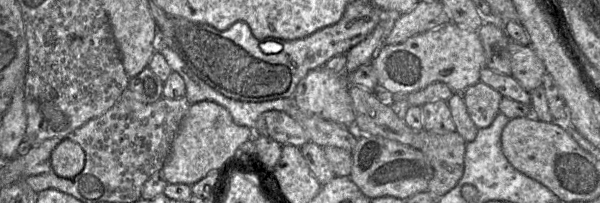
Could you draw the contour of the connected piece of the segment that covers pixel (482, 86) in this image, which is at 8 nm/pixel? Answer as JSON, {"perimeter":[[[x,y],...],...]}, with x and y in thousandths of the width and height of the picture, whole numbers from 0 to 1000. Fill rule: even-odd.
{"perimeter":[[[803,399],[782,424],[770,468],[792,616],[797,631],[817,621],[833,552],[832,512],[838,473]]]}

